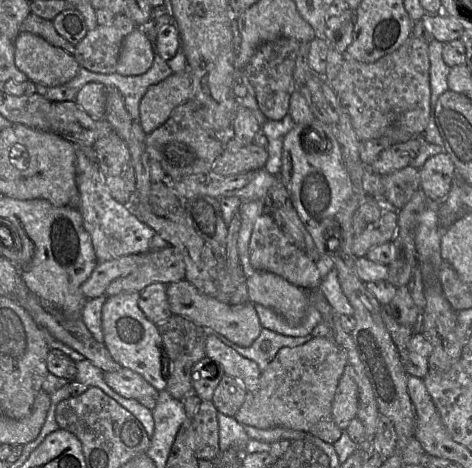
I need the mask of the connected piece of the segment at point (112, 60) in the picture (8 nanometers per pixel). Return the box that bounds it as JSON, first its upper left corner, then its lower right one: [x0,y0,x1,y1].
[74,14,138,74]

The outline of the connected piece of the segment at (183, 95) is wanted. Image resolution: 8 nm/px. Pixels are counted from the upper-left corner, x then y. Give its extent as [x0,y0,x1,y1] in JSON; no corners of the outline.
[139,71,193,134]

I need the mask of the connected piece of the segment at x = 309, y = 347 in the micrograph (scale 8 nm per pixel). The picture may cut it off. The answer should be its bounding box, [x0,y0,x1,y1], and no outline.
[234,337,347,444]

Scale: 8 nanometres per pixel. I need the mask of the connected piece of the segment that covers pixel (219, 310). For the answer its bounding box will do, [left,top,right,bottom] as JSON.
[166,280,263,347]

